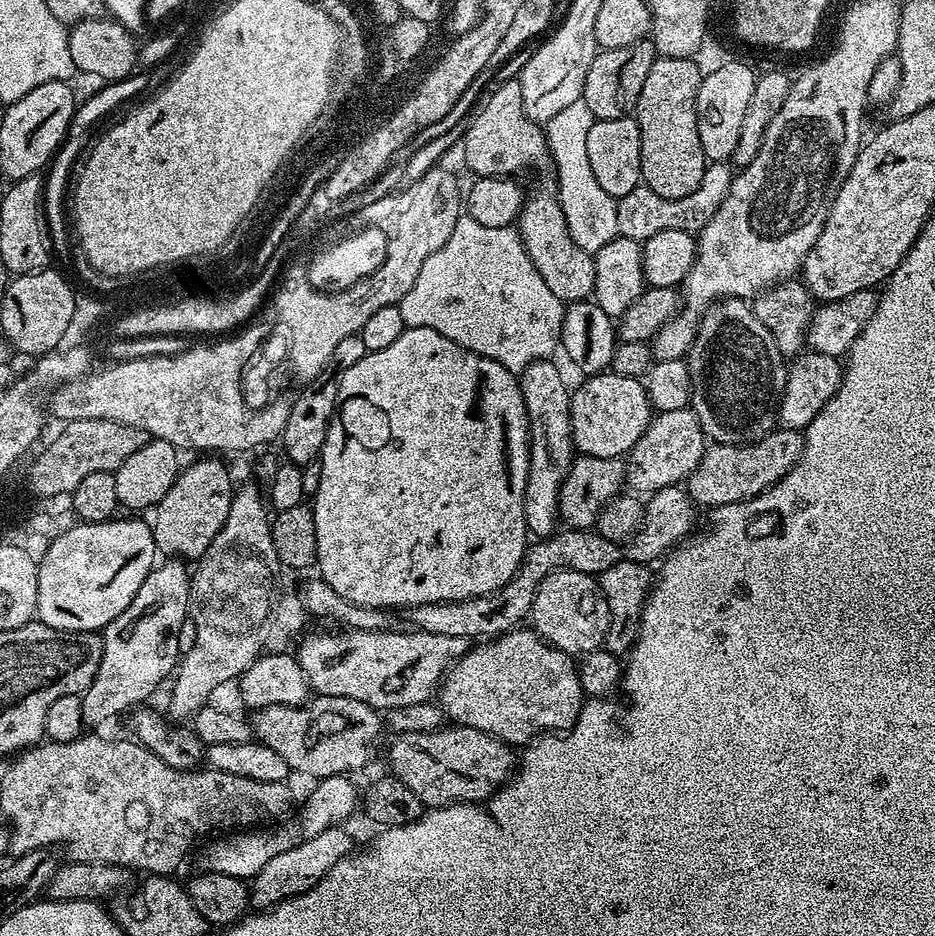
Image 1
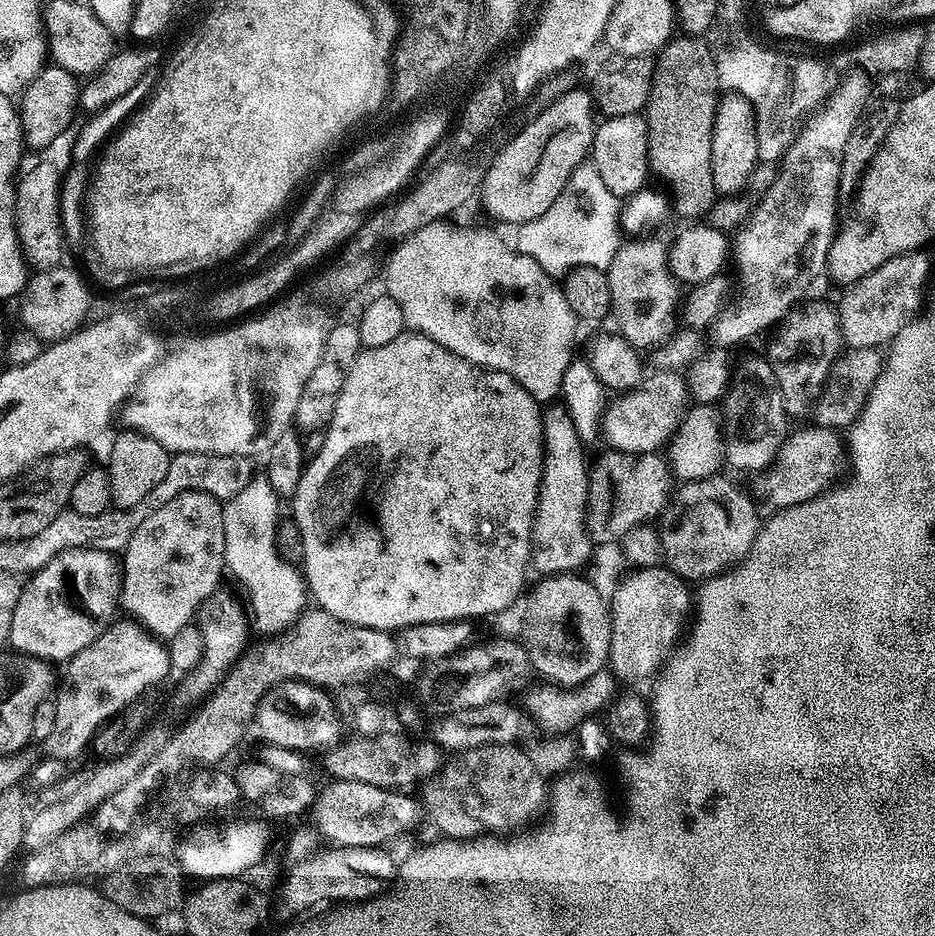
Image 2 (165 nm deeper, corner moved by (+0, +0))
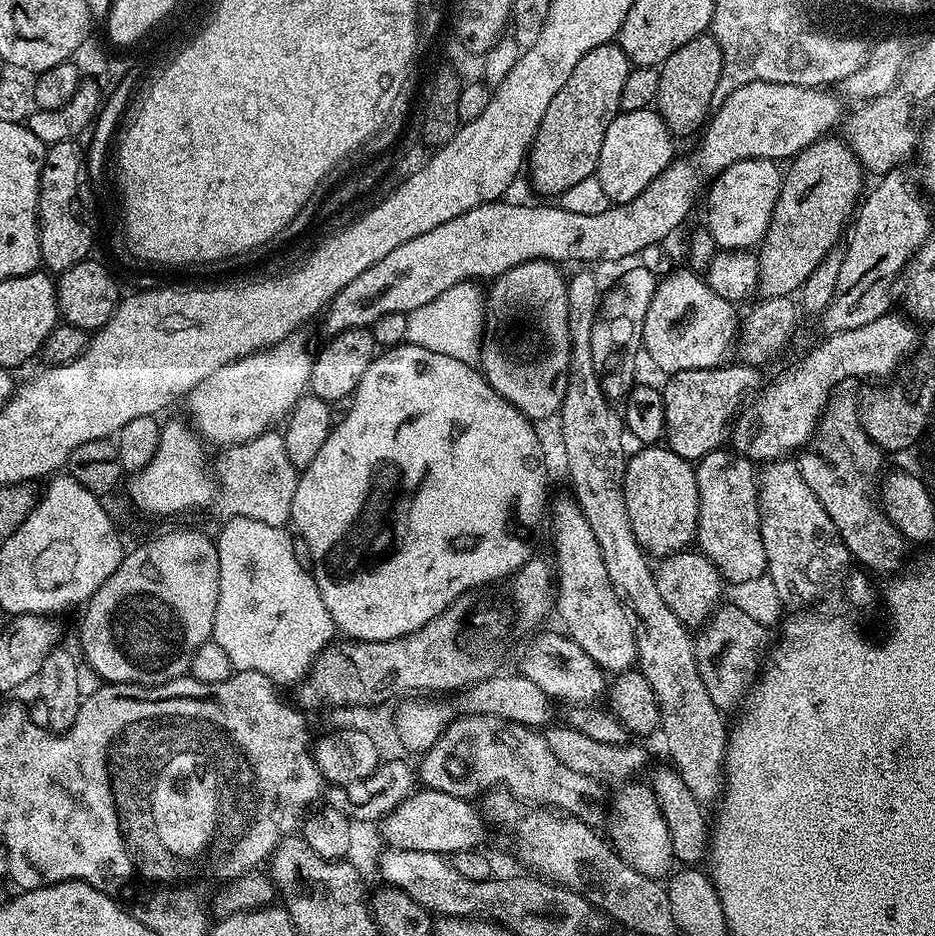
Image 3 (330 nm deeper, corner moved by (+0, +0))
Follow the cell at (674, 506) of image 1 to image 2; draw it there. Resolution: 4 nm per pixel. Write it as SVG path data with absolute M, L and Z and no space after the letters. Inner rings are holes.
M724 474L708 476L705 480L689 480L675 489L674 495L658 524L664 564L685 582L703 582L723 576L743 564L750 554L756 536L762 527L762 516L756 513L752 500L736 484L731 484Z

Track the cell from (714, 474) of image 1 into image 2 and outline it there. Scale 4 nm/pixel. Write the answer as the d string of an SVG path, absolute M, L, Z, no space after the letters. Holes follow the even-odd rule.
M811 427L789 435L780 448L775 464L767 469L763 477L764 492L773 509L798 506L816 496L823 496L839 481L836 479L843 474L844 468L846 472L846 444L841 433L831 428Z

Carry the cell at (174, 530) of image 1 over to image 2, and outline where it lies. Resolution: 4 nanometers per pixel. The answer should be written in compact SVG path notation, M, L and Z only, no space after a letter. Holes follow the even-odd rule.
M183 492L178 494L178 498L170 498L170 502L166 502L166 506L158 506L158 510L154 510L154 514L150 514L150 518L146 518L146 522L142 522L142 526L138 526L138 530L134 530L134 534L130 538L127 548L122 553L122 572L124 568L124 589L119 589L118 604L121 609L124 608L129 612L127 614L137 625L147 630L153 637L165 636L171 638L178 634L180 630L185 628L187 624L193 623L197 619L197 613L203 604L212 596L217 595L220 579L226 576L226 565L224 555L226 554L226 534L222 530L222 514L224 506L216 497L206 494L205 492Z

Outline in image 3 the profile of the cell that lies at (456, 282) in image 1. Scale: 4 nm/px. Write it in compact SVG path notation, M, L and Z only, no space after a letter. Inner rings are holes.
M476 282L455 284L450 286L450 290L438 294L434 302L426 302L426 306L418 306L418 310L408 313L407 343L422 346L422 350L434 350L434 354L446 354L446 358L458 358L458 362L466 362L473 366L479 365L482 360L482 341L486 336L486 296L484 292L480 293L479 286L481 287Z

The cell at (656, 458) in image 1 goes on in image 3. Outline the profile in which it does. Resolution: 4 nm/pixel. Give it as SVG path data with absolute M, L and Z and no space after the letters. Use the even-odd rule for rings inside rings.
M889 314L870 322L866 326L858 326L858 330L831 333L817 348L812 348L793 368L788 368L773 384L764 388L764 393L752 405L741 407L738 415L730 425L731 451L737 456L745 456L753 462L771 462L787 457L797 450L803 449L812 439L820 413L833 395L832 388L839 386L843 380L851 376L884 376L901 367L902 361L911 353L918 340L918 332L903 317L896 318Z

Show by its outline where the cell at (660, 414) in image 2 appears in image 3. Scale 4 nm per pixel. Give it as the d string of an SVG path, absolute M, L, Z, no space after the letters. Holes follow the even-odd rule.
M739 362L724 367L674 372L667 377L668 385L663 385L666 444L683 460L699 462L707 452L717 451L723 440L725 443L726 433L742 407L740 399L756 384L757 369Z

